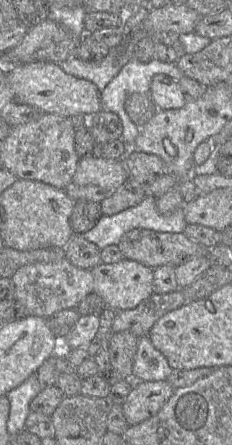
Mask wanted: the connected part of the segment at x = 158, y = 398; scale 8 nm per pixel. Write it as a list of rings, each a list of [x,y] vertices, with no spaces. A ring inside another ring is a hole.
[[[167,380],[134,381],[133,388],[122,405],[128,424],[139,424],[157,414],[174,390]]]

